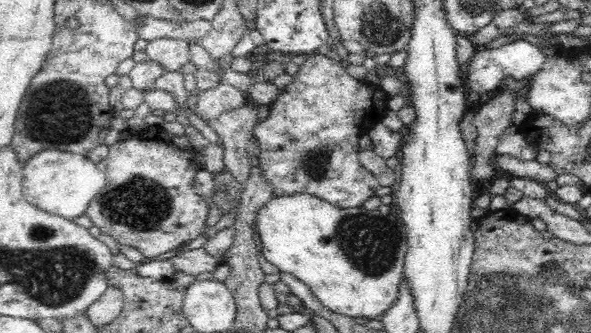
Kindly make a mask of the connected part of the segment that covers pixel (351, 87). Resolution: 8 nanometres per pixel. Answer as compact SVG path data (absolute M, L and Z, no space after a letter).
M323 50L309 54L291 83L270 103L267 119L259 121L254 127L254 137L260 148L260 177L271 185L272 197L309 194L331 203L335 208L350 209L362 207L365 201L375 196L375 190L380 187L379 181L359 162L359 137L371 125L382 121L390 96L375 85L354 79L345 69L345 64L331 60Z

